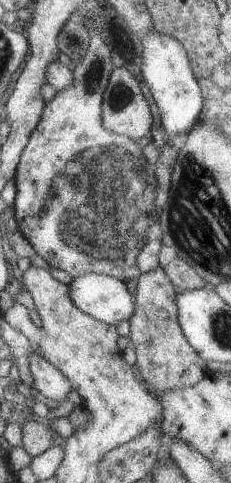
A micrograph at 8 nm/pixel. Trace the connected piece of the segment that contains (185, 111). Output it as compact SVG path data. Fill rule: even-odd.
M154 31L145 33L143 47L145 49L143 49L141 73L159 108L162 129L165 129L169 137L171 134L189 133L197 123L197 116L203 107L203 98L186 49L174 37L165 37Z

